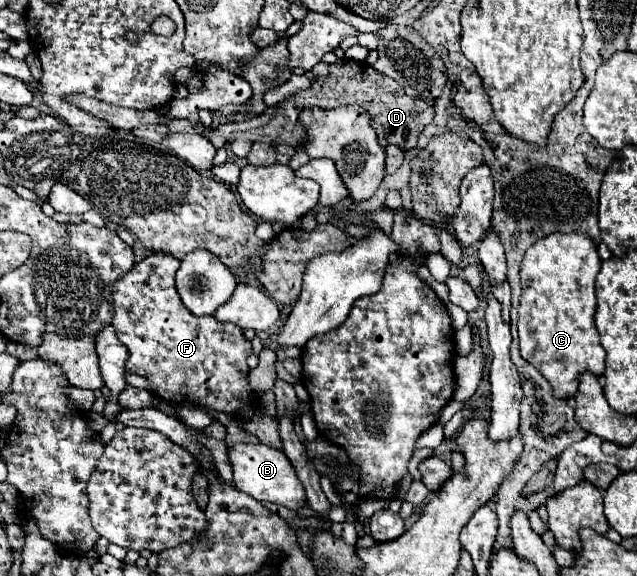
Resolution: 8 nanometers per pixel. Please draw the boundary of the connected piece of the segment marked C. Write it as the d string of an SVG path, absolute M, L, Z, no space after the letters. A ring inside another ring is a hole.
M554 232L530 246L522 260L522 300L518 318L520 354L548 378L554 394L560 398L576 394L578 376L582 372L592 372L596 376L604 374L606 352L594 324L594 282L600 264L602 260L594 240L580 232Z

